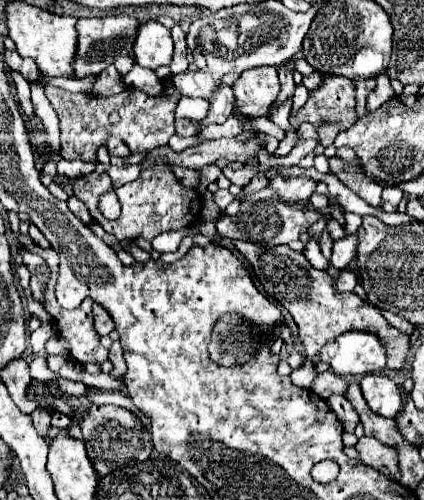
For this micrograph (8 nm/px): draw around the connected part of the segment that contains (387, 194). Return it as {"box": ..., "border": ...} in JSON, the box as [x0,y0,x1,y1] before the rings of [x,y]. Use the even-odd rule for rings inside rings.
{"box":[382,187,403,211],"border":[[[386,187],[382,192],[382,209],[384,211],[396,211],[403,198],[403,191],[400,187]]]}

